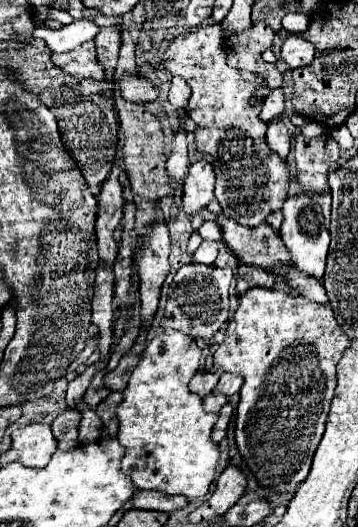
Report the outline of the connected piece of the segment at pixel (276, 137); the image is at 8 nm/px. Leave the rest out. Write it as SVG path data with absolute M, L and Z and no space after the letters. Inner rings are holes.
M279 120L269 122L267 142L269 142L269 148L273 152L277 152L281 158L287 158L289 146L291 146L291 136L289 136L289 130L287 130L287 126L283 122L279 122Z

